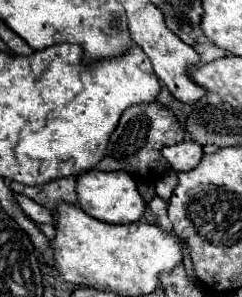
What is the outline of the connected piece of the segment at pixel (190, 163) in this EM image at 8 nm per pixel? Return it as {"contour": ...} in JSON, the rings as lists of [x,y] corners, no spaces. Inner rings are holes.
{"contour":[[[182,141],[178,145],[170,145],[162,149],[162,155],[172,165],[172,169],[186,171],[186,169],[194,169],[204,153],[202,153],[202,145],[194,141]]]}

